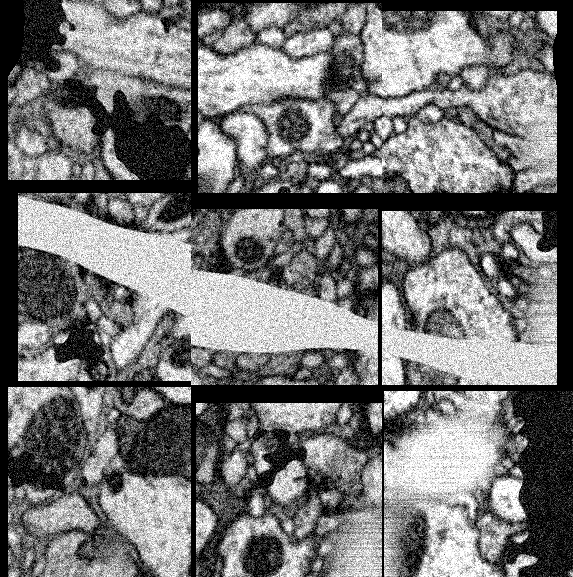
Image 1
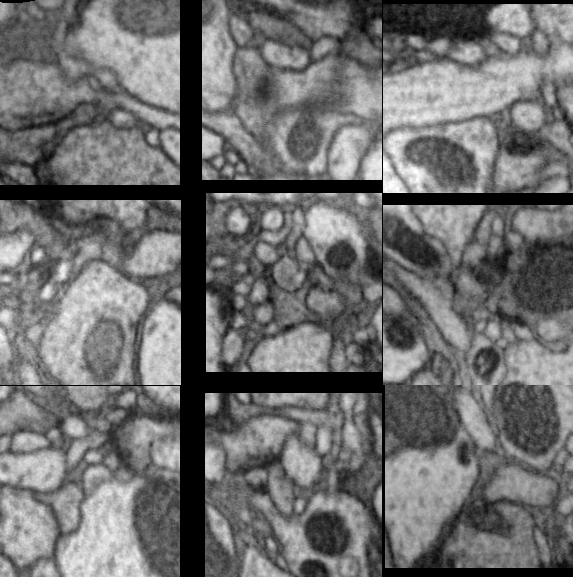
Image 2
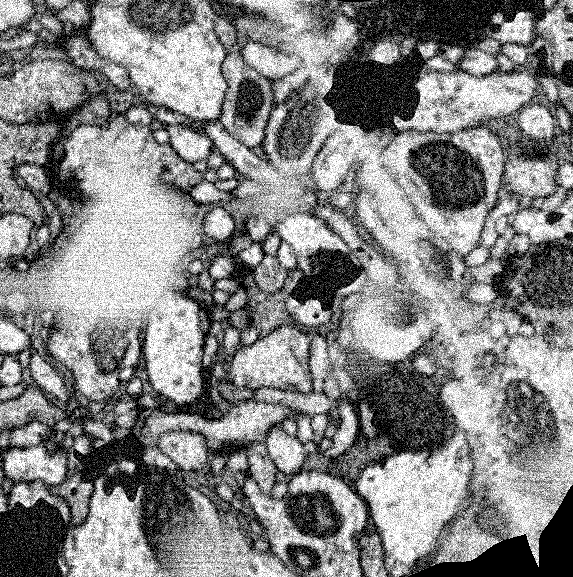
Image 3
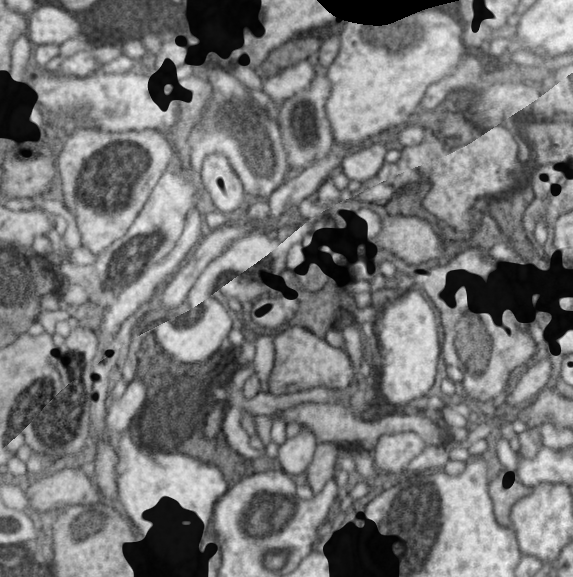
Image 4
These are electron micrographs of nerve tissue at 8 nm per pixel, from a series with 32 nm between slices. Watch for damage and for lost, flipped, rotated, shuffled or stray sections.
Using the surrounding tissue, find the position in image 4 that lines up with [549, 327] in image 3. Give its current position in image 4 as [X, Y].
[13, 327]

